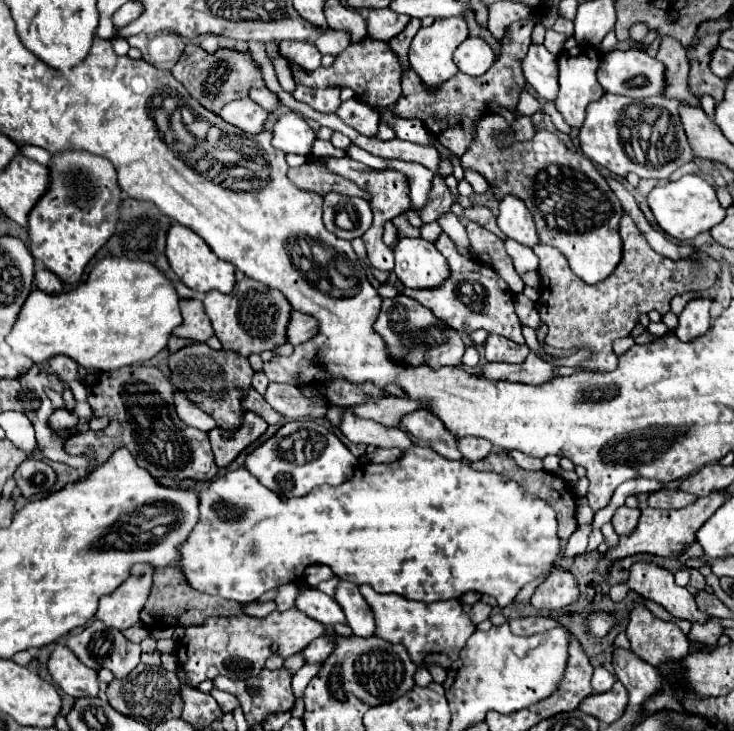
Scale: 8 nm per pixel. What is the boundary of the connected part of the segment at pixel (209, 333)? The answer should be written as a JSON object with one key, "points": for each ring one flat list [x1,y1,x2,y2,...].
{"points":[[182,299,180,301,184,323,172,331,176,337,184,337,190,341,206,343,210,337,214,337,214,329,210,325,210,319,204,313,204,307,198,299]]}

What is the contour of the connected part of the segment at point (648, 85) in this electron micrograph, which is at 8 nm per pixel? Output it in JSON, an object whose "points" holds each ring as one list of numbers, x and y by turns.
{"points":[[610,51,602,57,598,67,598,83,608,93,626,95,634,99,644,99,652,95,660,95,664,91,664,65,650,57,646,51]]}

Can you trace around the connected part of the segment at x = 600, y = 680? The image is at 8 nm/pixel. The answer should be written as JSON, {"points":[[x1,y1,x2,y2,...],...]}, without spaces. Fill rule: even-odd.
{"points":[[604,667,594,669,594,677,592,677,592,689,594,693,604,693,608,689,612,689,616,677,612,673,608,673]]}

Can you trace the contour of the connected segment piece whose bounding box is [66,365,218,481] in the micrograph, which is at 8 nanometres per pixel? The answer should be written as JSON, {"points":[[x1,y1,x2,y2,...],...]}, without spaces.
{"points":[[140,365,102,373,98,375,96,385,88,387,88,403,94,411,94,417,110,417,110,425,104,431,76,433,70,441,66,441,66,451,70,455,86,453,88,457,94,457,88,473,92,473,96,465,106,463,106,455,112,455,120,447,126,447,130,453,134,453,138,465,156,479,172,477,176,481,210,481,218,473,214,457,210,457,212,449,208,433,188,427,180,421,174,409,174,389,160,369]]}

